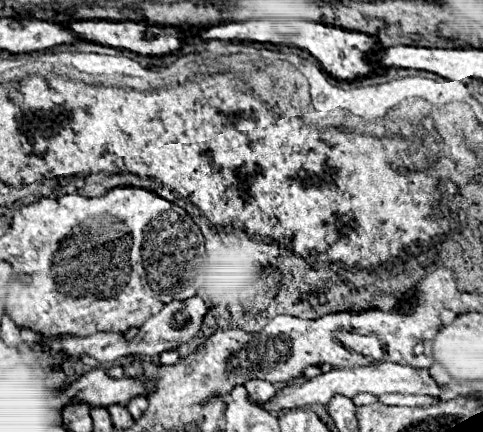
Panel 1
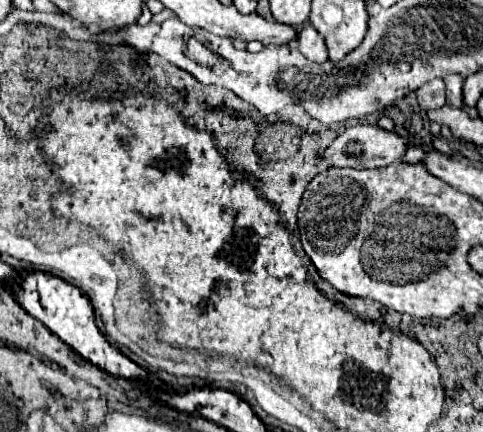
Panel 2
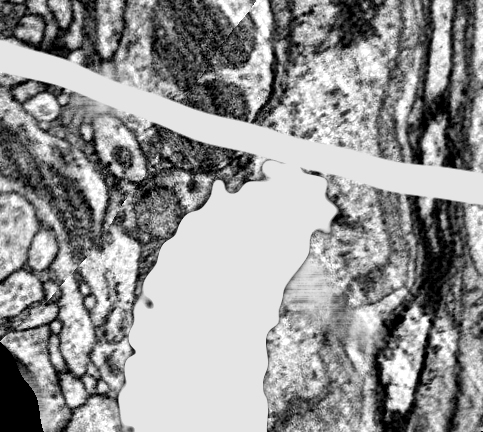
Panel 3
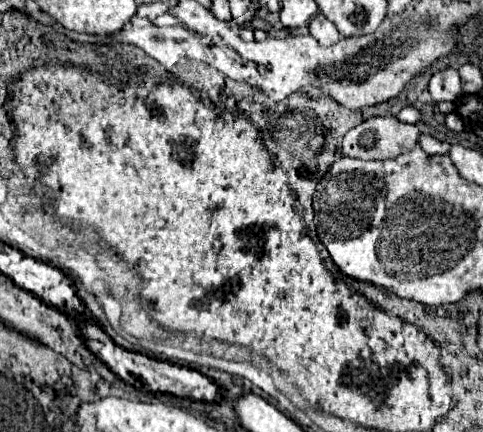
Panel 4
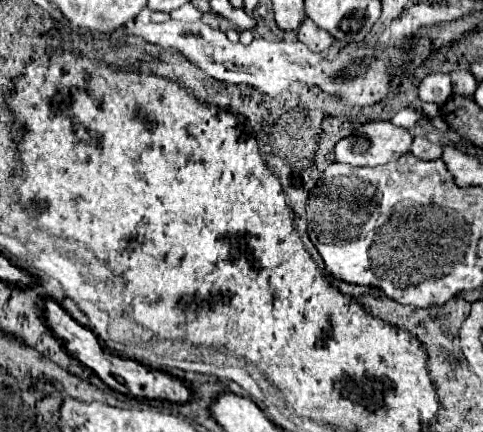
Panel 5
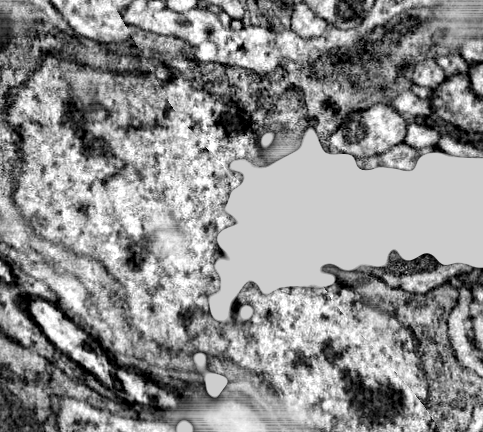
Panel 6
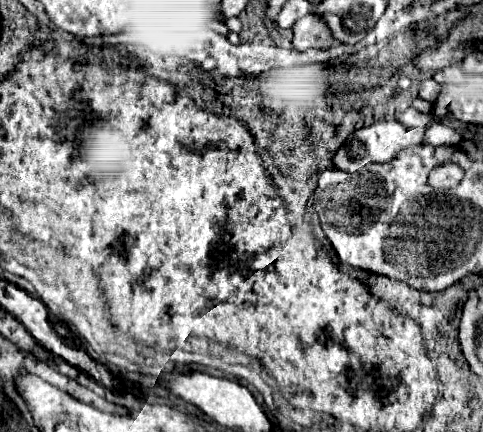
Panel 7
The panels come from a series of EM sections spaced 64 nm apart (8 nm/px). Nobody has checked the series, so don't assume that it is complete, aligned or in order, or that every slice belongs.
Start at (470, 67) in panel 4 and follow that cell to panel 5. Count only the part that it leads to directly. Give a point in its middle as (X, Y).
(465, 83)

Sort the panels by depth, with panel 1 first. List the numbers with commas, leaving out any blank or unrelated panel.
1, 2, 3, 4, 5, 6, 7

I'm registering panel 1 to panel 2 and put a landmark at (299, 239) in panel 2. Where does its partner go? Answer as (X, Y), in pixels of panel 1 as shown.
(189, 218)

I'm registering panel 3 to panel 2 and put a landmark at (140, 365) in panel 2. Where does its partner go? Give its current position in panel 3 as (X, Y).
(423, 250)

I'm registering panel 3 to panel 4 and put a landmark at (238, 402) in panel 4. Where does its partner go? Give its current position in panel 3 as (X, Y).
(432, 126)

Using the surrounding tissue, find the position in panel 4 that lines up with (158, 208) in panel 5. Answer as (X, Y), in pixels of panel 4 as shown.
(168, 201)

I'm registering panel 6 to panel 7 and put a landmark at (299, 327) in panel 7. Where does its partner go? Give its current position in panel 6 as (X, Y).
(300, 346)

